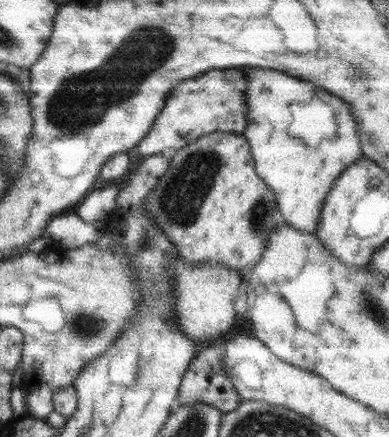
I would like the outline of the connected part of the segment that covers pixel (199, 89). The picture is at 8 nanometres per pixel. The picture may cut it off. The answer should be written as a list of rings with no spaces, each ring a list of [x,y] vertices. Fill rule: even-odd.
[[[243,68],[239,69],[221,69],[209,70],[195,78],[181,80],[175,90],[165,98],[165,106],[161,114],[155,118],[149,134],[141,138],[141,142],[135,146],[132,154],[138,154],[142,158],[162,153],[168,148],[179,148],[195,141],[197,137],[205,134],[211,134],[215,131],[243,133],[247,126],[247,75]]]

